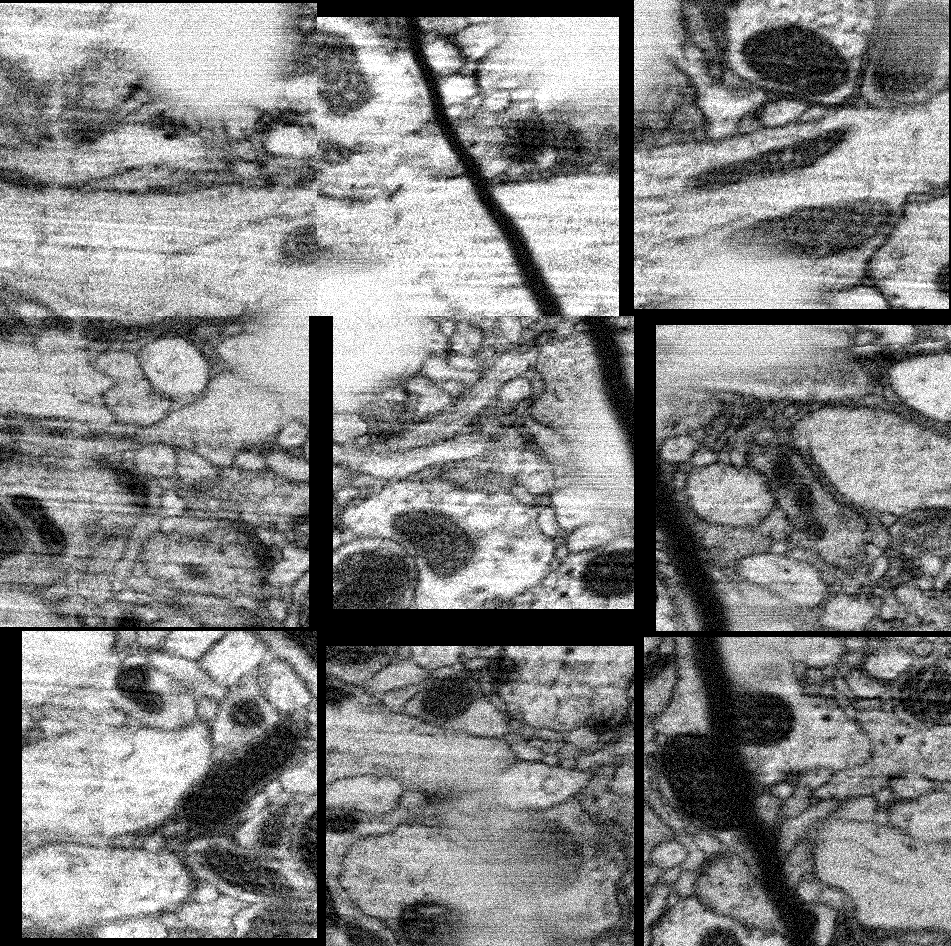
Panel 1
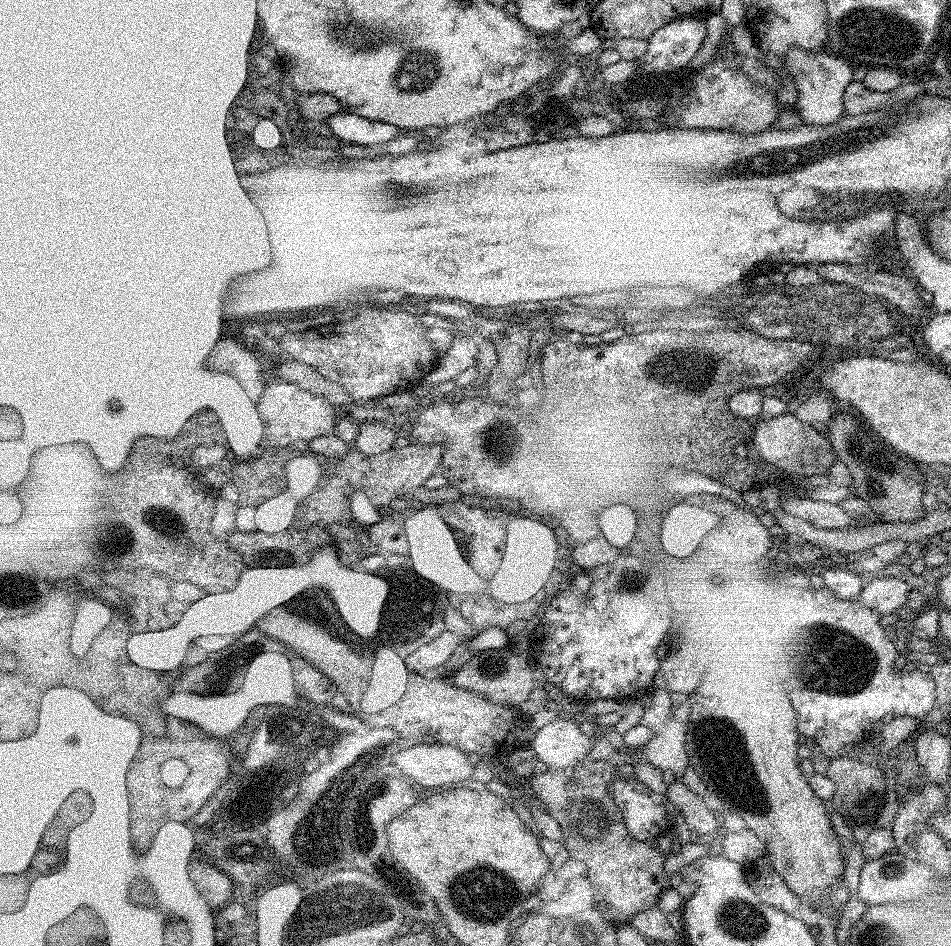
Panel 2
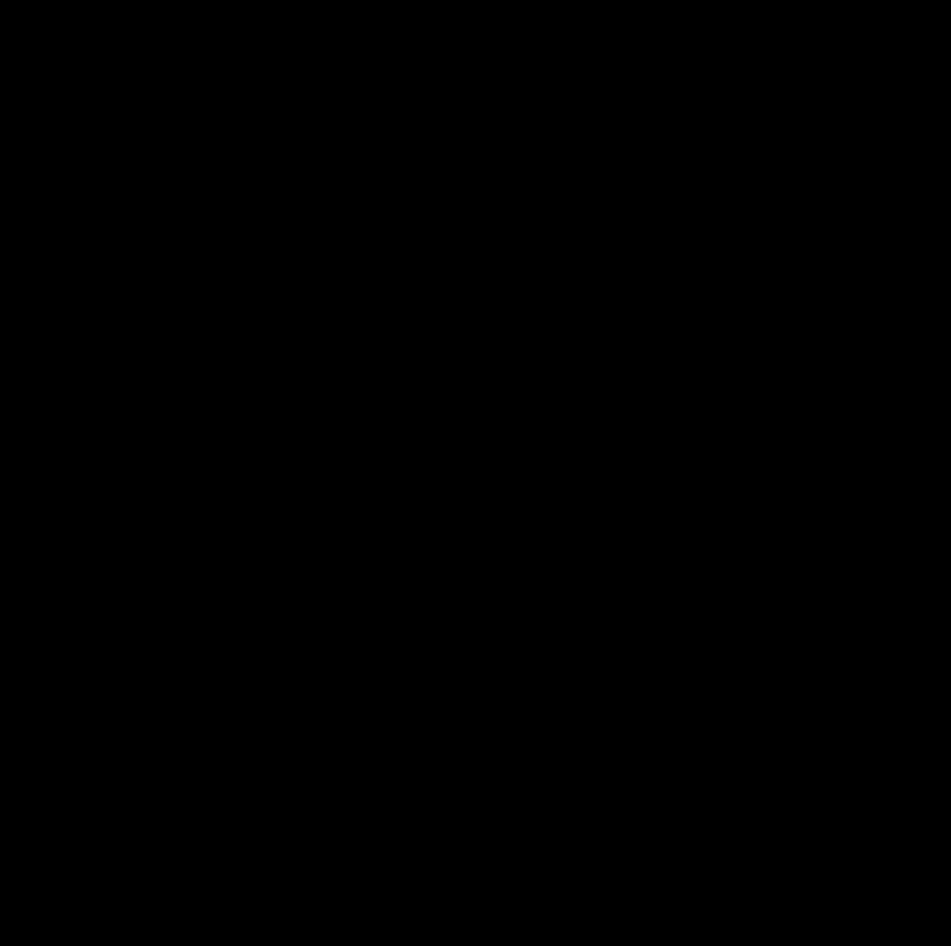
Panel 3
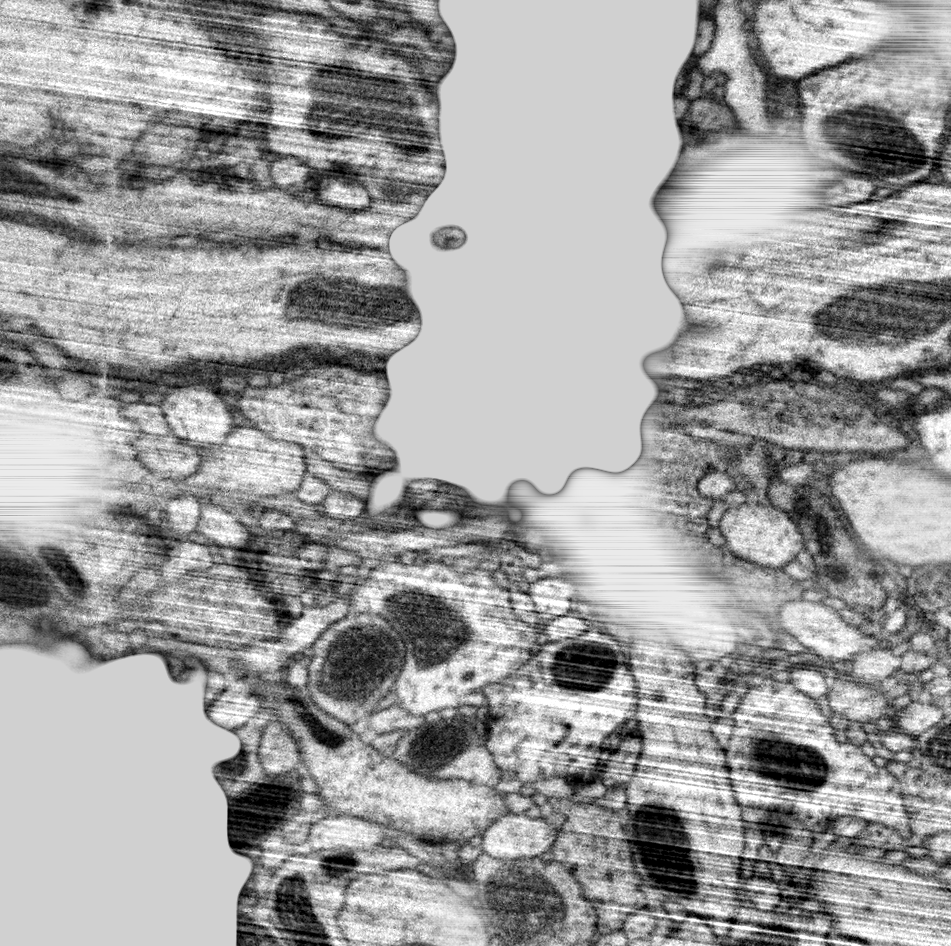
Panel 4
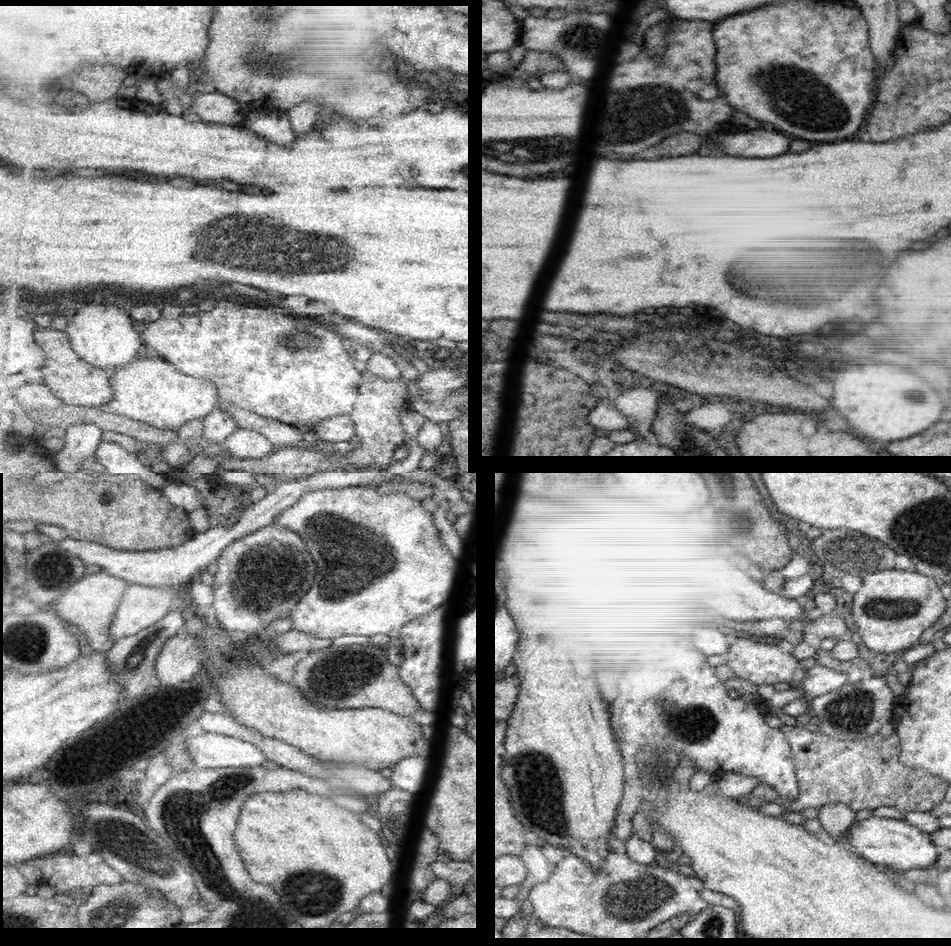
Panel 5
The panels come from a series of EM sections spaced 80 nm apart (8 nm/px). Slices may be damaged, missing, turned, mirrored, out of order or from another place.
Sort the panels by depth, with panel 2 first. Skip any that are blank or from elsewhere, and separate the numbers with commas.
2, 1, 4, 5

